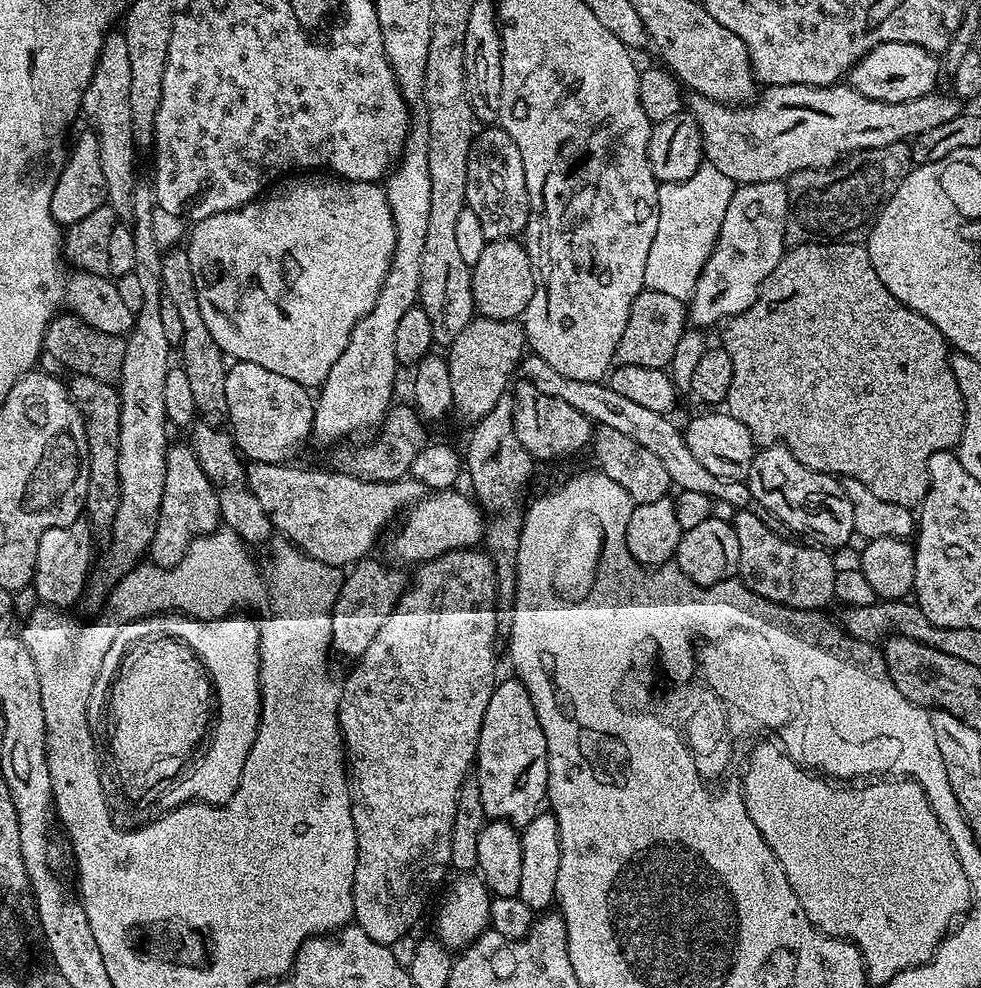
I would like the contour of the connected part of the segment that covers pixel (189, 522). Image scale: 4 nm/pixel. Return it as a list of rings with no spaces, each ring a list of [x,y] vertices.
[[[173,443],[168,448],[165,466],[166,478],[160,518],[156,521],[154,552],[164,559],[161,561],[172,562],[187,549],[194,538],[211,533],[221,523],[221,515],[217,490],[208,480],[187,443]]]

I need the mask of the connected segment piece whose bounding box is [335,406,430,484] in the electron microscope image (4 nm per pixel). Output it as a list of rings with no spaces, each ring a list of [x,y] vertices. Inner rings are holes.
[[[389,407],[382,423],[379,425],[380,437],[369,444],[360,444],[357,448],[340,448],[336,452],[335,467],[339,471],[356,476],[359,480],[373,480],[375,484],[385,484],[391,480],[405,479],[411,473],[414,458],[429,443],[430,436],[424,427],[422,419],[415,407]]]

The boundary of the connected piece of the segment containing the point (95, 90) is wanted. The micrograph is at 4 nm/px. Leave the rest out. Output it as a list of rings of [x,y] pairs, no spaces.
[[[112,32],[105,37],[99,60],[83,94],[81,111],[94,124],[99,138],[99,161],[106,181],[107,203],[122,222],[133,221],[136,177],[136,155],[138,149],[133,142],[133,120],[130,118],[130,58],[129,47],[123,33]]]

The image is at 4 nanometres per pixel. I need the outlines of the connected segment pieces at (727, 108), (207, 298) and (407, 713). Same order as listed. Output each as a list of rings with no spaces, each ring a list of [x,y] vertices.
[[[837,82],[827,88],[811,88],[805,84],[773,84],[765,87],[750,106],[733,106],[728,102],[711,100],[695,94],[687,97],[687,111],[700,127],[704,147],[704,160],[712,164],[726,178],[737,185],[771,180],[787,181],[788,177],[804,168],[830,168],[841,158],[861,152],[864,148],[890,146],[899,140],[908,142],[934,126],[943,126],[950,118],[961,115],[961,101],[955,95],[943,96],[940,90],[930,92],[922,98],[910,98],[906,102],[878,102],[866,98],[847,83]]]
[[[300,174],[284,182],[284,192],[257,198],[235,212],[195,221],[186,251],[194,266],[208,264],[208,280],[198,284],[200,309],[225,357],[266,366],[312,390],[323,384],[330,366],[342,358],[354,326],[374,306],[394,254],[396,231],[379,183],[345,180],[335,174]]]
[[[475,547],[460,548],[444,556],[421,563],[415,569],[416,577],[411,577],[404,595],[396,604],[396,609],[386,618],[382,630],[374,634],[374,642],[355,661],[352,673],[343,677],[340,690],[340,734],[344,741],[346,767],[350,773],[352,789],[352,817],[354,834],[358,846],[358,858],[354,866],[354,886],[352,887],[352,914],[355,927],[361,928],[374,942],[396,946],[396,943],[416,924],[416,919],[424,912],[428,895],[445,883],[444,875],[450,872],[450,834],[454,830],[454,806],[458,802],[458,790],[464,780],[469,779],[476,762],[476,747],[482,730],[482,718],[486,706],[496,689],[496,568],[487,551]]]

